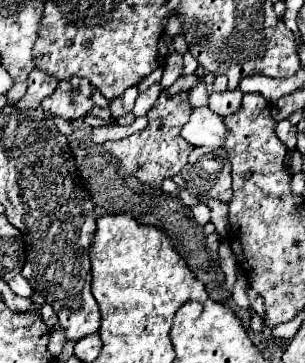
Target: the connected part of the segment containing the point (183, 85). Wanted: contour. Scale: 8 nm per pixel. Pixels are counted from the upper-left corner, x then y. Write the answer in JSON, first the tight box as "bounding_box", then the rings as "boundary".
{"bounding_box":[168,75,198,95],"boundary":[[[182,75],[172,87],[168,87],[168,93],[174,95],[174,93],[180,93],[180,91],[190,91],[196,83],[198,83],[198,77],[196,75],[192,75],[192,77],[184,77]]]}

